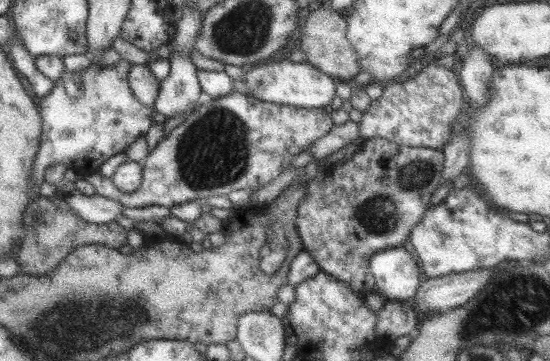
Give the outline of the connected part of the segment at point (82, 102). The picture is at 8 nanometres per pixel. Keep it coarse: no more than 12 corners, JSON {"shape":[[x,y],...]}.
{"shape":[[131,66],[65,70],[39,97],[34,187],[97,174],[153,125]]}

